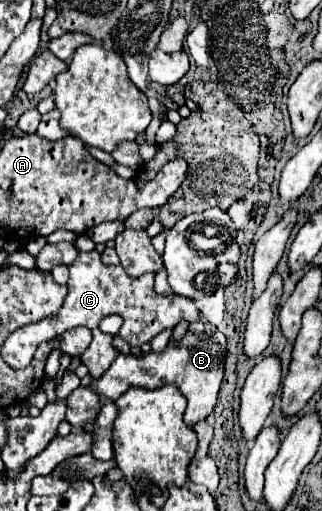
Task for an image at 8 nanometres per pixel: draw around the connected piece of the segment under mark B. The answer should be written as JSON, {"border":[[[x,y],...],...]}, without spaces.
{"border":[[[188,331],[182,339],[182,345],[176,347],[174,341],[170,339],[168,347],[162,353],[150,351],[150,353],[144,353],[142,357],[120,355],[120,359],[116,359],[100,379],[92,379],[90,389],[102,397],[116,401],[130,385],[156,389],[156,387],[174,383],[188,401],[184,423],[188,427],[194,427],[198,421],[204,421],[216,407],[218,391],[224,377],[224,359],[226,359],[226,337],[222,333],[194,335]]]}

